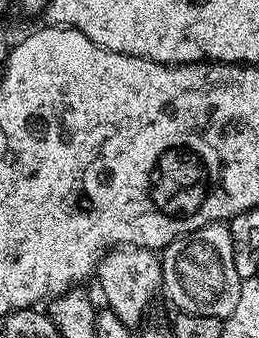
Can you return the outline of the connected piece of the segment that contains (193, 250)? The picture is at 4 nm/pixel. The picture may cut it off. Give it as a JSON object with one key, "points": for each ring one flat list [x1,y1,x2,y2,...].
{"points":[[227,222,202,225,202,229,175,239,170,246,163,248,160,268,163,298,168,298,176,306,177,312,198,313,202,317,228,320,237,308,241,280,238,277,238,269,234,269,234,241,230,237]]}

